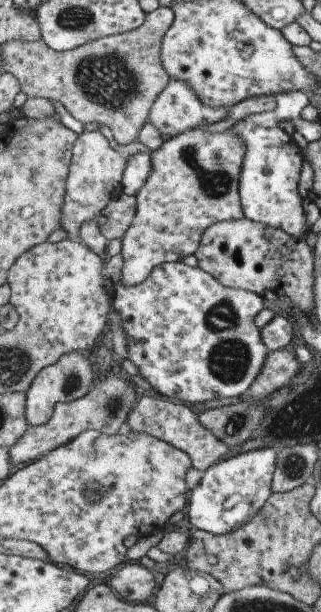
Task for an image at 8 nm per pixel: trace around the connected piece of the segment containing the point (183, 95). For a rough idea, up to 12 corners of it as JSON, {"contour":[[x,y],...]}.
{"contour":[[171,78],[151,104],[159,134],[225,120],[229,108],[205,106]]}

